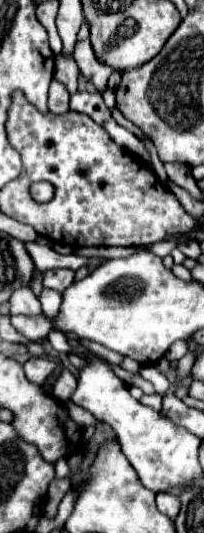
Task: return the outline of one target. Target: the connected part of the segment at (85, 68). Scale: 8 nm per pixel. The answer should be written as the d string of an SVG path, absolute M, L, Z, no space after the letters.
M78 42L76 50L74 50L74 60L80 68L80 74L96 88L98 94L104 94L108 88L108 76L112 74L110 66L102 66L92 52L90 42Z

